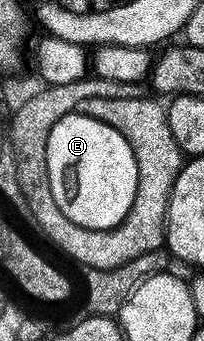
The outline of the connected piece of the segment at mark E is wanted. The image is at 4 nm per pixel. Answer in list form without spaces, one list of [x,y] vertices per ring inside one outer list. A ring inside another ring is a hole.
[[[74,113],[57,123],[49,139],[49,178],[57,205],[61,205],[61,213],[65,213],[71,223],[90,231],[108,231],[121,225],[135,204],[138,191],[137,157],[129,141],[125,141],[123,134],[114,125],[102,123],[92,115]]]

